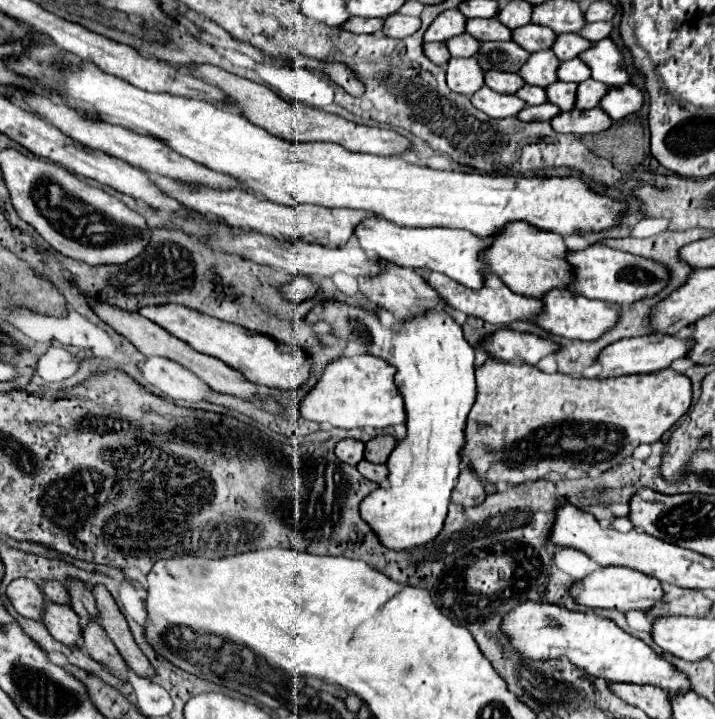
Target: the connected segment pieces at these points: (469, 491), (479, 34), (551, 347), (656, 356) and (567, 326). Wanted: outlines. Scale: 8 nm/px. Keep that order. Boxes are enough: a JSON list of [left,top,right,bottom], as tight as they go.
[[452,465,486,507],[466,19,512,41],[484,329,560,365],[600,335,692,377],[534,289,620,341]]

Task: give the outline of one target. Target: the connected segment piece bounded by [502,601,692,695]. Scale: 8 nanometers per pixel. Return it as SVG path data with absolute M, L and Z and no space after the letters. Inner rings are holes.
M520 603L512 613L506 615L502 631L510 637L514 649L526 659L570 659L574 665L584 669L594 677L604 677L610 683L636 683L654 685L670 695L680 695L692 691L690 679L648 647L638 637L622 631L614 621L602 619L596 613L568 611L550 603Z

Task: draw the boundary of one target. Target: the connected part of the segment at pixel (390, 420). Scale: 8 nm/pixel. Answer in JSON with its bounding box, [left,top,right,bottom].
[302,355,406,429]

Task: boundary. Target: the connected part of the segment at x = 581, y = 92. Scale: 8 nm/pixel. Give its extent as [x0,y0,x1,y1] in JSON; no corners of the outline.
[576,79,610,109]

